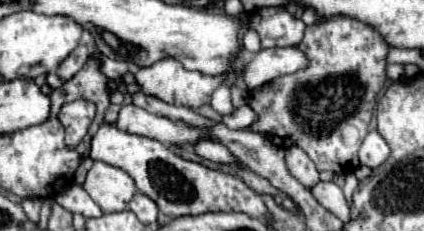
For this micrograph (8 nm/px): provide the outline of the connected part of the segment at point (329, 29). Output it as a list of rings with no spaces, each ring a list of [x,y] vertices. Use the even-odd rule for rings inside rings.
[[[330,17],[320,25],[306,27],[304,39],[298,45],[300,51],[306,51],[310,59],[310,67],[274,79],[274,87],[270,91],[254,91],[250,95],[250,107],[260,115],[260,121],[252,125],[252,131],[268,135],[268,139],[282,147],[282,139],[290,139],[294,145],[302,147],[310,159],[316,163],[318,171],[332,173],[352,173],[358,163],[358,147],[368,133],[368,123],[372,119],[376,95],[386,85],[386,55],[390,45],[384,37],[370,25],[356,21],[352,17]]]

